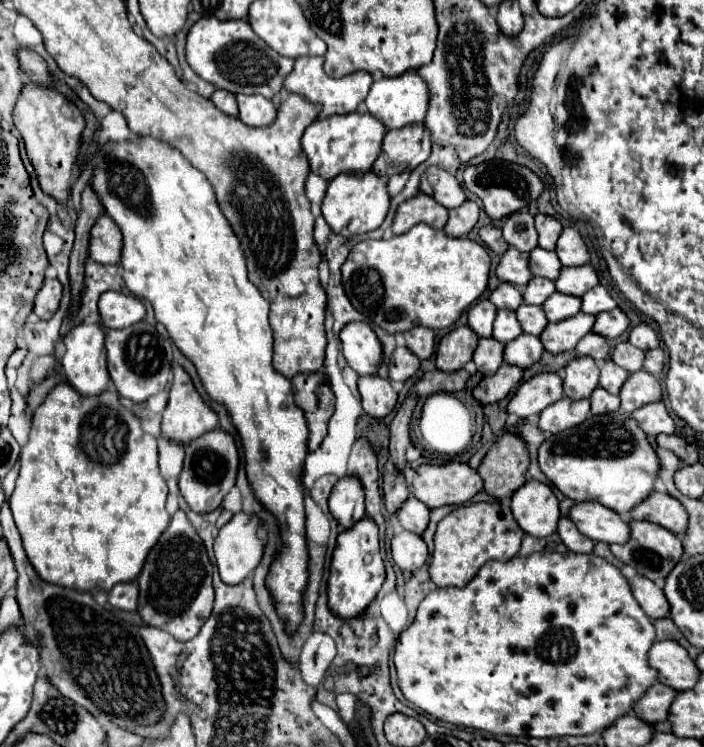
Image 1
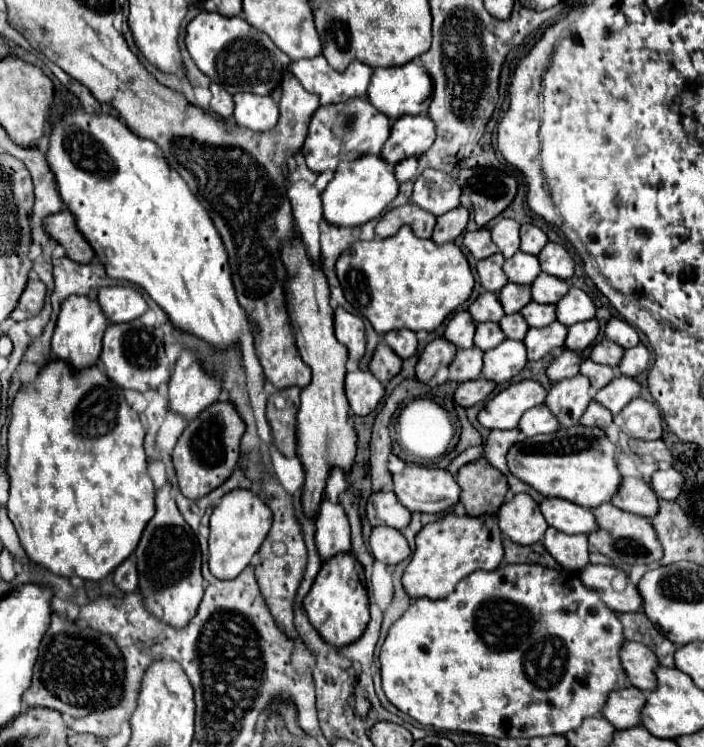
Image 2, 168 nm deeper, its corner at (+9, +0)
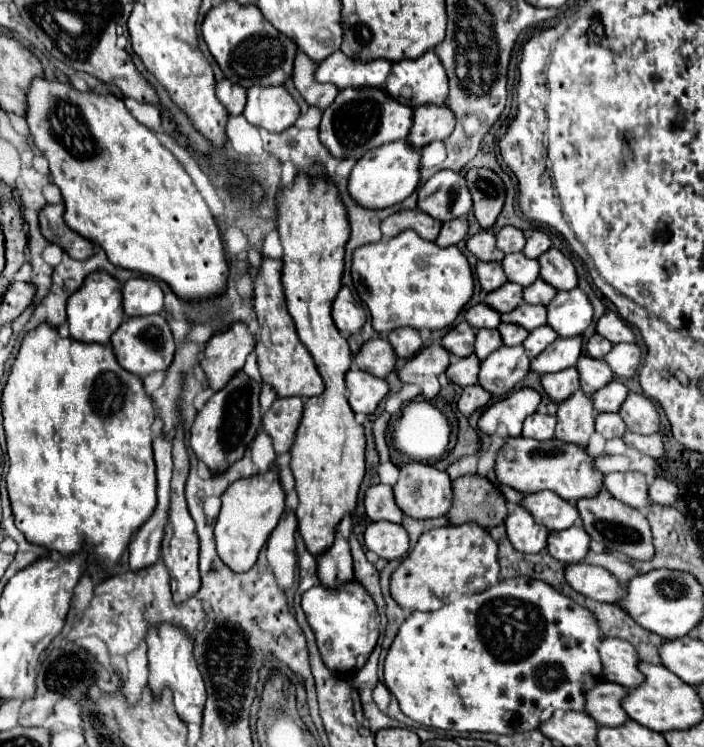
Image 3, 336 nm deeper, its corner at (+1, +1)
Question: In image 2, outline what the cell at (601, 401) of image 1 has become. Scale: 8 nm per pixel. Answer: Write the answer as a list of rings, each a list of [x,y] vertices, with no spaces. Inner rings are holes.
[[[591,400],[583,418],[581,418],[581,424],[583,426],[599,426],[605,430],[611,424],[611,420],[613,420],[611,412],[605,406],[599,406],[595,400]]]

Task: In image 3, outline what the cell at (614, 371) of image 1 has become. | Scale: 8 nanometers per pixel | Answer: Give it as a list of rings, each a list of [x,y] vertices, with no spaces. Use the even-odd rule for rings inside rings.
[[[581,355],[579,357],[575,369],[579,373],[579,385],[581,385],[583,393],[587,393],[587,395],[599,391],[601,387],[605,387],[613,379],[613,373],[605,365],[605,361],[591,359],[587,355]]]

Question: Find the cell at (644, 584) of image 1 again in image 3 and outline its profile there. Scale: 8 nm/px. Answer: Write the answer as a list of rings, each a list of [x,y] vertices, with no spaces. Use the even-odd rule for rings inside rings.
[[[575,563],[565,567],[567,583],[581,595],[603,603],[617,603],[623,597],[623,583],[615,579],[607,569]]]

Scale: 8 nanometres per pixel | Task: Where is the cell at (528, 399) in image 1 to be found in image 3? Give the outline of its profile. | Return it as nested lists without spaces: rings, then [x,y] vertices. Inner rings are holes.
[[[519,389],[485,409],[485,413],[477,421],[477,427],[483,433],[493,435],[499,425],[505,425],[509,437],[519,437],[525,417],[535,413],[539,403],[541,395],[535,389]]]

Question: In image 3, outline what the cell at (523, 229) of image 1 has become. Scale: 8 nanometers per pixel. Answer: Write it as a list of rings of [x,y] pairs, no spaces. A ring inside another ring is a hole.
[[[503,227],[497,233],[497,247],[503,253],[517,253],[525,247],[525,235],[517,227]]]

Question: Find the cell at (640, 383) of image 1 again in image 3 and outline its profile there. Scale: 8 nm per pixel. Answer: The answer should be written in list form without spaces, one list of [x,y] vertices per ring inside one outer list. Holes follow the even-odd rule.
[[[611,381],[603,389],[599,389],[599,391],[595,391],[591,395],[593,409],[597,413],[609,413],[609,411],[617,413],[619,407],[621,407],[621,403],[623,403],[623,399],[627,397],[627,393],[629,393],[629,389],[623,383]]]

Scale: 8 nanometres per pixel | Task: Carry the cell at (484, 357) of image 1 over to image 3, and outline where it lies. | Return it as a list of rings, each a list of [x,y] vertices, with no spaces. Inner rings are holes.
[[[469,355],[465,359],[457,359],[455,363],[451,363],[445,371],[445,375],[449,377],[451,383],[459,385],[459,387],[469,387],[477,383],[477,375],[479,375],[479,359],[475,355]]]

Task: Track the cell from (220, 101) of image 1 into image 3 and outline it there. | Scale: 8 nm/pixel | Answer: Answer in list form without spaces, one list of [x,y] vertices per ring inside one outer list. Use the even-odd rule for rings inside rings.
[[[223,79],[223,81],[217,83],[217,97],[227,107],[227,111],[231,115],[241,115],[243,109],[245,109],[247,89],[241,87],[241,85],[231,83],[229,79]]]

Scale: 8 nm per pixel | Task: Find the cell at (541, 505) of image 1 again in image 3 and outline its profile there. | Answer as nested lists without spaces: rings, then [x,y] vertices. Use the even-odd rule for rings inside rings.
[[[513,507],[513,511],[505,519],[507,537],[511,545],[521,553],[539,553],[547,545],[549,531],[535,523],[531,515],[523,507]]]

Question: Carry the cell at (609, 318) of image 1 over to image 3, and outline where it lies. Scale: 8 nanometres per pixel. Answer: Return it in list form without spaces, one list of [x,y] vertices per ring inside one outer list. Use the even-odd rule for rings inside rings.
[[[581,335],[569,339],[555,339],[539,357],[531,361],[529,371],[537,375],[557,373],[567,367],[573,367],[579,355],[581,355]]]

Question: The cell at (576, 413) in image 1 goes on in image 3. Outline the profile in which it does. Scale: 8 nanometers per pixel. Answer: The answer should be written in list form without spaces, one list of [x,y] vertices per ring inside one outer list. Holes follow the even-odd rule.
[[[533,413],[525,419],[523,423],[523,437],[529,437],[529,439],[539,439],[539,441],[547,441],[553,437],[553,431],[555,431],[555,423],[557,419],[551,417],[551,415],[539,415],[539,413]]]

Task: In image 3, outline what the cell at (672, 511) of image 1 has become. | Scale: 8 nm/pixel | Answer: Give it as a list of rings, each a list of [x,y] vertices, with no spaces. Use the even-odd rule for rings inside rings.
[[[637,471],[609,473],[603,477],[603,485],[615,499],[635,509],[647,509],[651,503],[647,495],[647,481],[643,473],[637,473]]]

